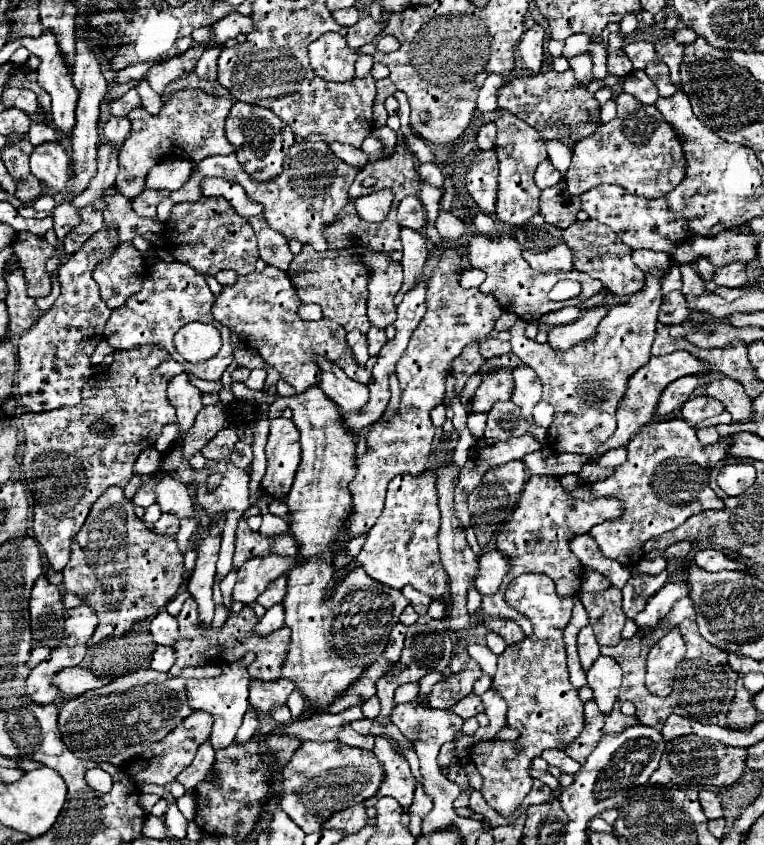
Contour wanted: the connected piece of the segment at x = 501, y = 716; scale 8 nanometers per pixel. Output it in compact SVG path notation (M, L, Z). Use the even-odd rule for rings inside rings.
M489 689L483 697L483 705L485 705L485 715L489 717L488 727L479 728L477 732L472 736L475 741L491 740L495 737L503 727L507 727L507 705L505 705L505 699L497 697L497 693L493 689Z

